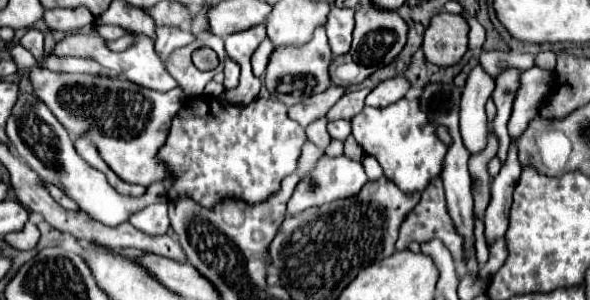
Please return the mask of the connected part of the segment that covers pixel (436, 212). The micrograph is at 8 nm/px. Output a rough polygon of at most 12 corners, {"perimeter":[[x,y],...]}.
{"perimeter":[[435,179],[399,227],[397,249],[441,239],[461,267],[463,241]]}

